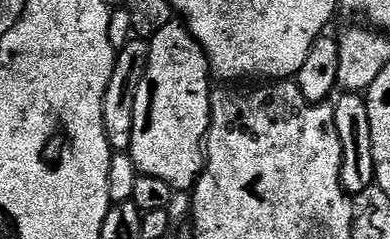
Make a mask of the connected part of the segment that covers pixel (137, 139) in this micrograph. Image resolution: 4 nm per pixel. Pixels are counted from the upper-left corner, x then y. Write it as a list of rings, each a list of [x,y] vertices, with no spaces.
[[[171,21],[150,36],[150,52],[132,121],[129,154],[139,175],[168,181],[175,192],[189,192],[202,176],[204,144],[210,128],[212,72],[204,49],[182,21]]]

